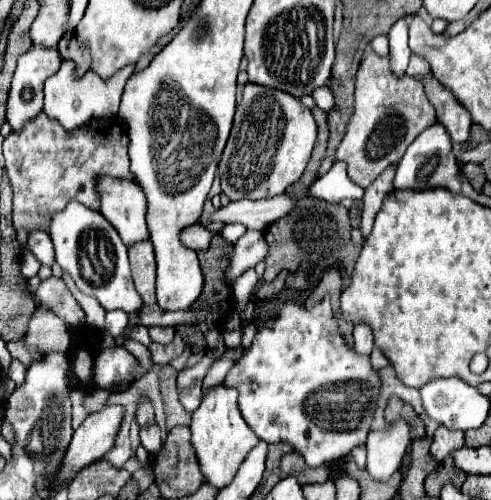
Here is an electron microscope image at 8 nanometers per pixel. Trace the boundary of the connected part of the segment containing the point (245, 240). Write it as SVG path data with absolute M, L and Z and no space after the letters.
M248 230L236 244L234 244L234 254L228 266L228 280L234 282L244 270L254 268L260 260L264 260L268 254L268 244L264 240L262 232Z

